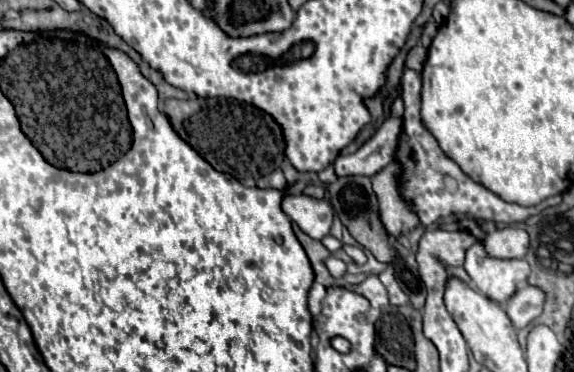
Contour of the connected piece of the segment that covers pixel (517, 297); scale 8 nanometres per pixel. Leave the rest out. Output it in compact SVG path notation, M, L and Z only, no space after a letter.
M521 283L517 287L517 293L509 297L505 303L505 313L511 319L511 325L515 329L527 327L535 317L541 315L545 303L545 293L533 285Z

